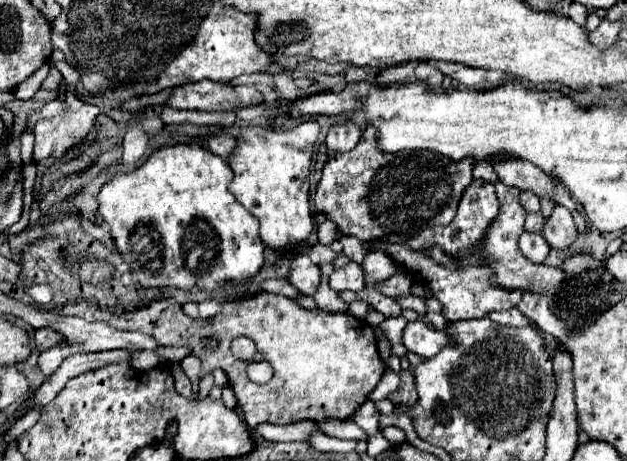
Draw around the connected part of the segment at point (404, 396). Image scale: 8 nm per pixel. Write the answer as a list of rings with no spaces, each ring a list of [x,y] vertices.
[[[401,371],[401,385],[397,391],[393,391],[387,399],[395,405],[405,405],[411,407],[413,403],[417,403],[417,389],[415,389],[415,379],[411,371]]]

